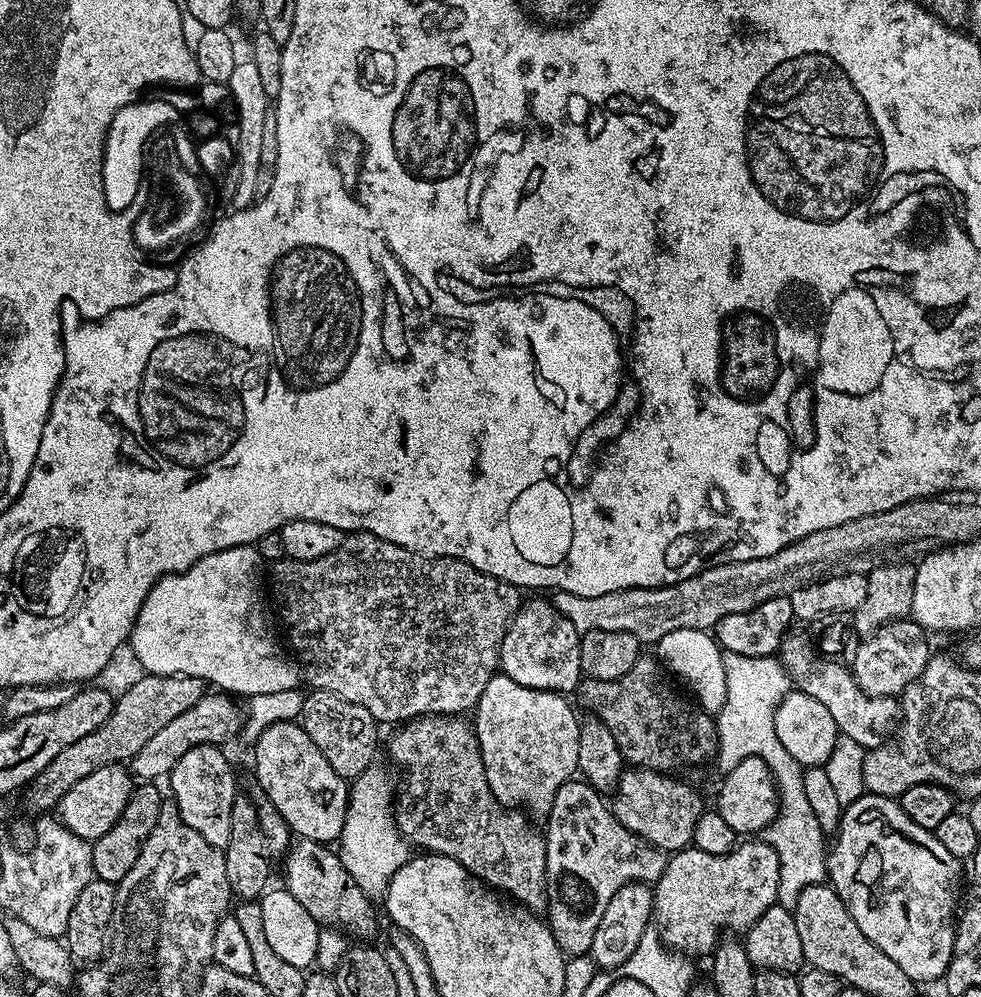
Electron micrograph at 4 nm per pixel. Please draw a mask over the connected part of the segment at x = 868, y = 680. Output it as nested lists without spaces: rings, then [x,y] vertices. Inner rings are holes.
[[[899,620],[880,628],[874,635],[861,641],[861,645],[856,650],[853,649],[854,662],[851,661],[850,666],[863,692],[868,696],[884,699],[903,695],[928,665],[932,649],[926,638],[927,631],[919,623],[913,620]]]

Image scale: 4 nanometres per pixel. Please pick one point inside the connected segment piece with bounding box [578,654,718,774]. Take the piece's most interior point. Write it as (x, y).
(654, 729)

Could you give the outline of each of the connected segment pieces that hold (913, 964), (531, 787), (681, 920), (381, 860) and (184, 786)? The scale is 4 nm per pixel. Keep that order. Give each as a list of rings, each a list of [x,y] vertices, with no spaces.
[[[865,794],[847,805],[834,839],[836,841],[833,844],[831,841],[826,856],[826,876],[850,910],[854,922],[858,922],[858,930],[862,930],[862,934],[882,950],[882,954],[894,958],[912,980],[939,981],[950,966],[954,950],[958,923],[956,895],[960,892],[962,861],[954,858],[954,854],[950,854],[950,850],[946,850],[929,829],[918,826],[918,822],[910,822],[899,799],[891,796]]]
[[[503,674],[486,682],[474,709],[474,727],[486,780],[500,804],[519,806],[532,818],[547,817],[554,806],[554,794],[577,775],[581,721],[576,720],[568,700],[567,695],[534,690]]]
[[[756,838],[752,841],[753,844],[737,843],[726,854],[706,854],[694,846],[689,846],[668,856],[668,866],[662,878],[654,885],[652,915],[660,939],[673,952],[679,952],[688,958],[697,958],[703,952],[711,953],[724,934],[720,932],[727,928],[732,934],[747,932],[758,918],[762,918],[762,914],[766,914],[766,910],[770,910],[772,904],[777,903],[780,877],[778,854],[774,854],[774,850],[764,839]]]
[[[379,766],[367,768],[351,781],[346,822],[338,841],[338,855],[350,878],[362,886],[369,898],[383,897],[388,890],[388,879],[409,860],[410,845],[396,825],[394,788],[392,792],[392,780],[386,769]]]
[[[199,744],[182,758],[172,768],[171,799],[178,806],[178,814],[190,830],[198,830],[206,842],[215,848],[223,848],[230,842],[230,814],[234,811],[234,802],[238,795],[236,776],[232,773],[232,764],[224,757],[223,747],[214,744]]]

